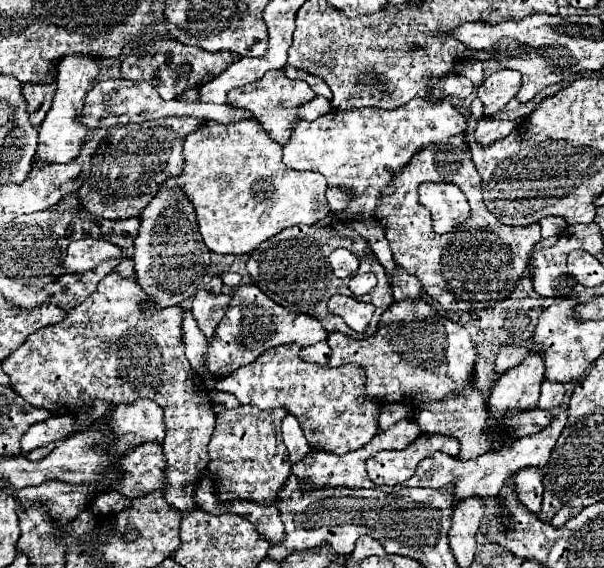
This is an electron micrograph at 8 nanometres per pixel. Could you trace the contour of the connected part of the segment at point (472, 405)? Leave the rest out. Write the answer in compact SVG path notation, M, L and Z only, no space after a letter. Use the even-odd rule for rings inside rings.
M473 385L465 387L465 391L461 391L459 395L449 395L445 401L421 407L417 415L417 423L423 433L441 433L441 435L457 437L461 441L459 459L475 459L491 449L491 443L485 437L485 429L489 427L487 401L481 391L475 391Z

